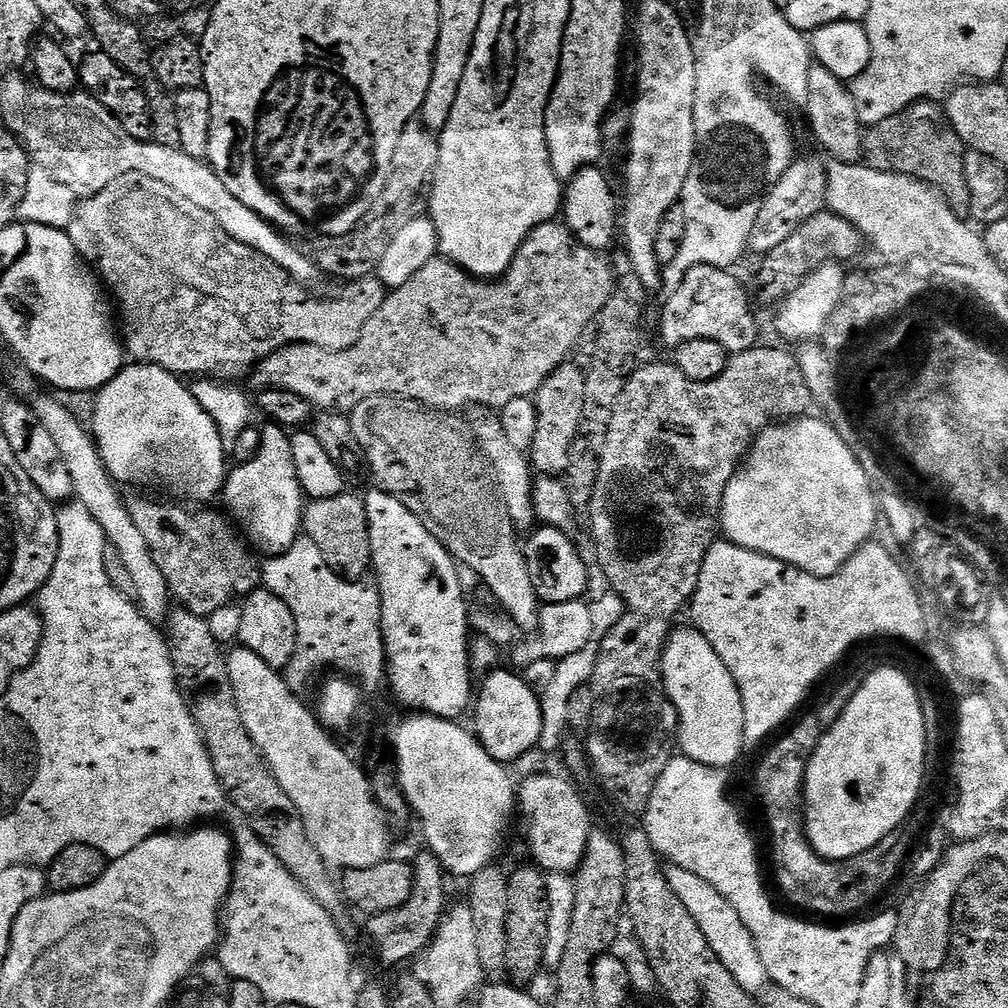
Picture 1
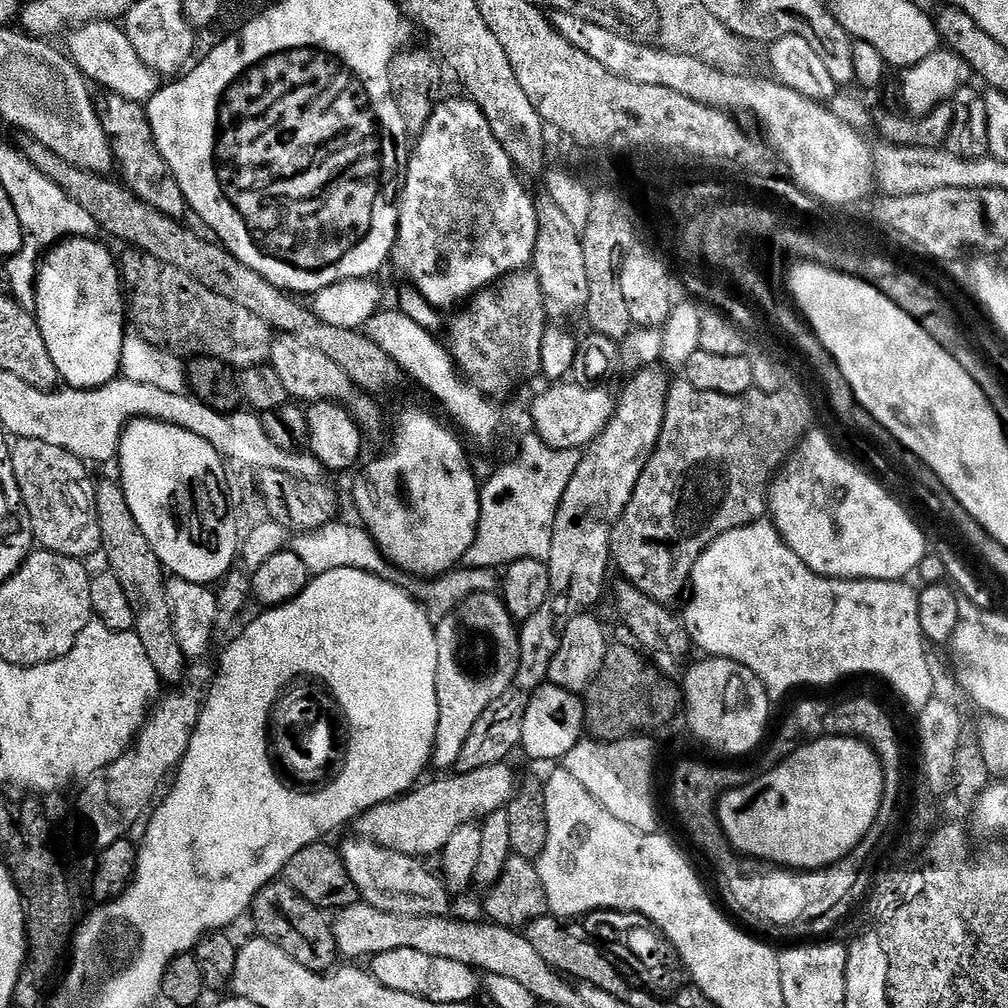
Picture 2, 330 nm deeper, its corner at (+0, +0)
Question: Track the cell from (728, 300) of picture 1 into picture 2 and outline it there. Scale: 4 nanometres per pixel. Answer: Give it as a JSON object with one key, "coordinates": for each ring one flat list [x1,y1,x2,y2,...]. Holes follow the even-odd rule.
{"coordinates":[[649,366,643,370,637,371,636,376,624,388,624,393,619,393,616,401,616,409,610,418,610,422,604,427,596,439,583,449,583,456,578,462,578,468,574,471,574,476,570,480,570,484,566,487,566,492,562,494,561,504,558,506,557,517,554,518,553,528,553,542,550,547,550,554,546,561,549,570,550,586,549,594,542,606,539,607,538,612,534,614,529,620,523,621,519,625,518,631,520,633,520,661,518,662,518,672,514,674,514,682,506,690,506,694,502,694,502,698,498,698,494,702,490,702,490,706,486,706,486,710,482,710,482,718,478,718,478,722,474,722,474,730,470,730,470,738,466,738,466,742,462,746,462,750,458,754,457,762,455,764,456,772,473,772,474,770,482,770,482,766,490,766,491,764,505,763,509,758,508,755,512,751,517,751,520,748,520,739,522,738,522,722,526,714,526,706,530,702,530,698,539,688,544,687,548,671,550,670,550,662,554,658,554,654,558,654,558,646,562,646,562,634,566,634,566,626,570,626,570,622,574,618,585,615,592,607,599,602,600,599,605,599,606,588,604,592,604,583,608,580,608,564,610,568,610,557,612,555,612,528,622,518,622,514,626,510,626,506,630,502,630,498,634,494,634,490,638,486,638,478,642,474,642,470,647,466,648,460,654,454,658,438,662,434,662,426,664,425,664,415,666,414,666,398,668,397,668,385,670,383,669,377,664,377,662,373,655,372,655,367]]}

